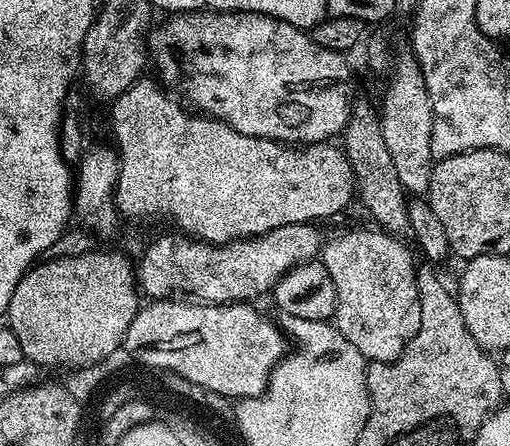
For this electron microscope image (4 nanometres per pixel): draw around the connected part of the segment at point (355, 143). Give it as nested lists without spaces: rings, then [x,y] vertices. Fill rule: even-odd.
[[[360,100],[353,104],[342,134],[342,148],[352,164],[354,189],[358,194],[358,201],[368,208],[369,215],[377,221],[373,222],[383,232],[393,235],[407,234],[409,228],[406,194],[398,174],[394,171],[390,151],[386,151],[386,143],[380,130],[380,115],[375,104],[372,106],[370,102]]]

